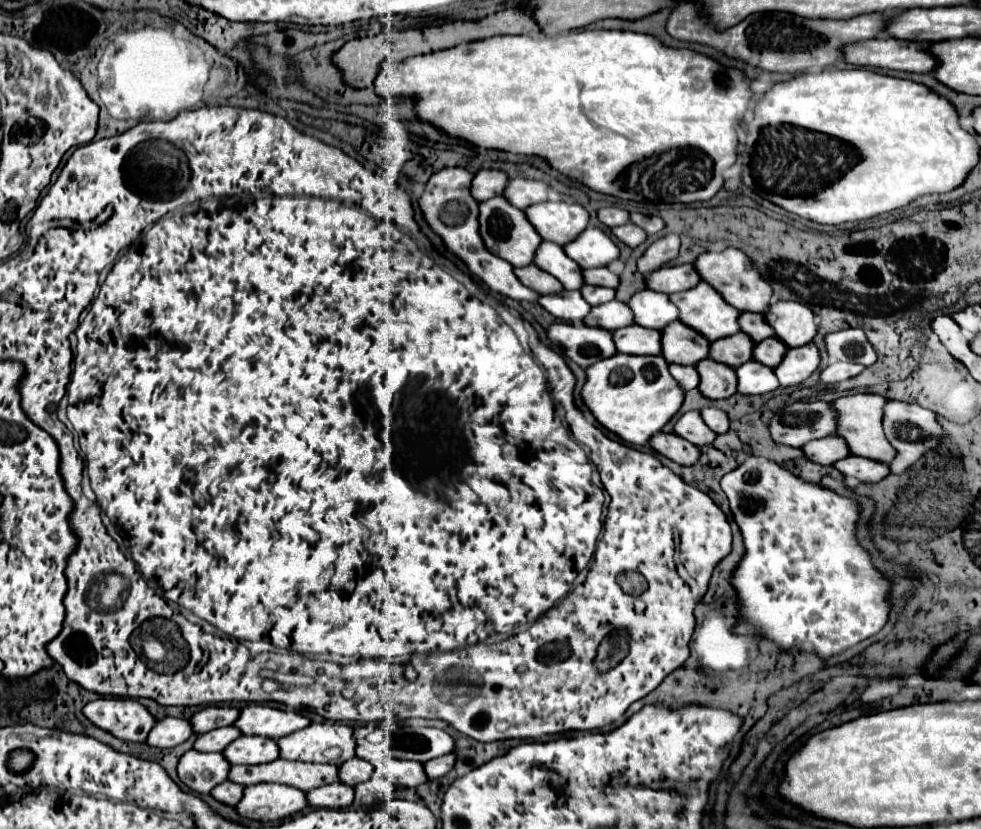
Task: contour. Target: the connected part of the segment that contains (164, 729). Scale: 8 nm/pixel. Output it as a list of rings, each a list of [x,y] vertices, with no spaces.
[[[165,717],[155,723],[147,735],[147,745],[159,749],[171,749],[191,737],[191,723],[177,717]]]

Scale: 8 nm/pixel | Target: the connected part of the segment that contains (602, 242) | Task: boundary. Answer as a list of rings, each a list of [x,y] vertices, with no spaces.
[[[587,227],[577,239],[567,243],[563,251],[581,267],[581,269],[591,269],[591,267],[605,267],[611,261],[619,257],[617,245],[611,241],[609,235],[605,235],[597,227]]]

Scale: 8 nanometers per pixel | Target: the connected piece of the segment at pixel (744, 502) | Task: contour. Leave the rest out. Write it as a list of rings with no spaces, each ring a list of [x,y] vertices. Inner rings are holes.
[[[747,457],[743,461],[743,465],[739,465],[735,471],[723,475],[721,479],[721,489],[723,493],[727,495],[729,499],[729,505],[731,505],[731,511],[733,511],[733,517],[735,517],[735,523],[739,525],[741,533],[743,533],[743,541],[745,541],[745,557],[741,559],[739,567],[733,571],[733,587],[739,595],[739,611],[741,611],[741,617],[745,619],[743,623],[739,623],[735,627],[737,633],[743,633],[743,635],[761,635],[761,637],[769,637],[773,639],[775,643],[779,643],[783,649],[789,649],[793,645],[803,645],[803,643],[809,643],[811,641],[811,647],[819,653],[821,659],[827,659],[831,655],[837,655],[841,651],[845,651],[847,647],[853,647],[857,643],[861,643],[863,639],[875,635],[877,631],[881,631],[881,627],[887,623],[887,617],[889,617],[889,601],[887,601],[887,593],[889,593],[889,587],[891,587],[891,581],[885,579],[879,571],[873,569],[871,565],[871,557],[865,549],[859,547],[859,543],[855,541],[855,523],[859,519],[859,509],[857,505],[853,503],[853,499],[847,499],[847,497],[841,497],[837,493],[833,493],[831,489],[823,489],[819,485],[813,485],[813,483],[807,483],[795,475],[791,475],[787,469],[783,469],[781,465],[773,463],[773,461],[767,461],[767,459],[761,459],[761,457]]]

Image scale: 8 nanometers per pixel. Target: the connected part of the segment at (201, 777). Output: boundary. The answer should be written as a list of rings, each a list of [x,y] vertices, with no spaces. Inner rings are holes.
[[[191,749],[179,759],[177,775],[191,791],[207,795],[227,779],[229,769],[231,765],[221,753],[199,753]]]

